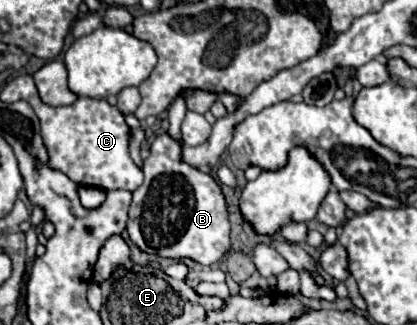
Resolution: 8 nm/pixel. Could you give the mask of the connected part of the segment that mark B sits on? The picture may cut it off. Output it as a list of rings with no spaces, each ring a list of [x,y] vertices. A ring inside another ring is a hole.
[[[160,134],[150,146],[150,156],[144,160],[144,182],[132,194],[130,218],[128,218],[128,234],[134,244],[138,244],[144,252],[166,256],[166,258],[192,258],[200,264],[218,262],[230,248],[230,222],[224,196],[220,192],[218,182],[196,170],[190,164],[182,164],[182,148],[170,134]]]

